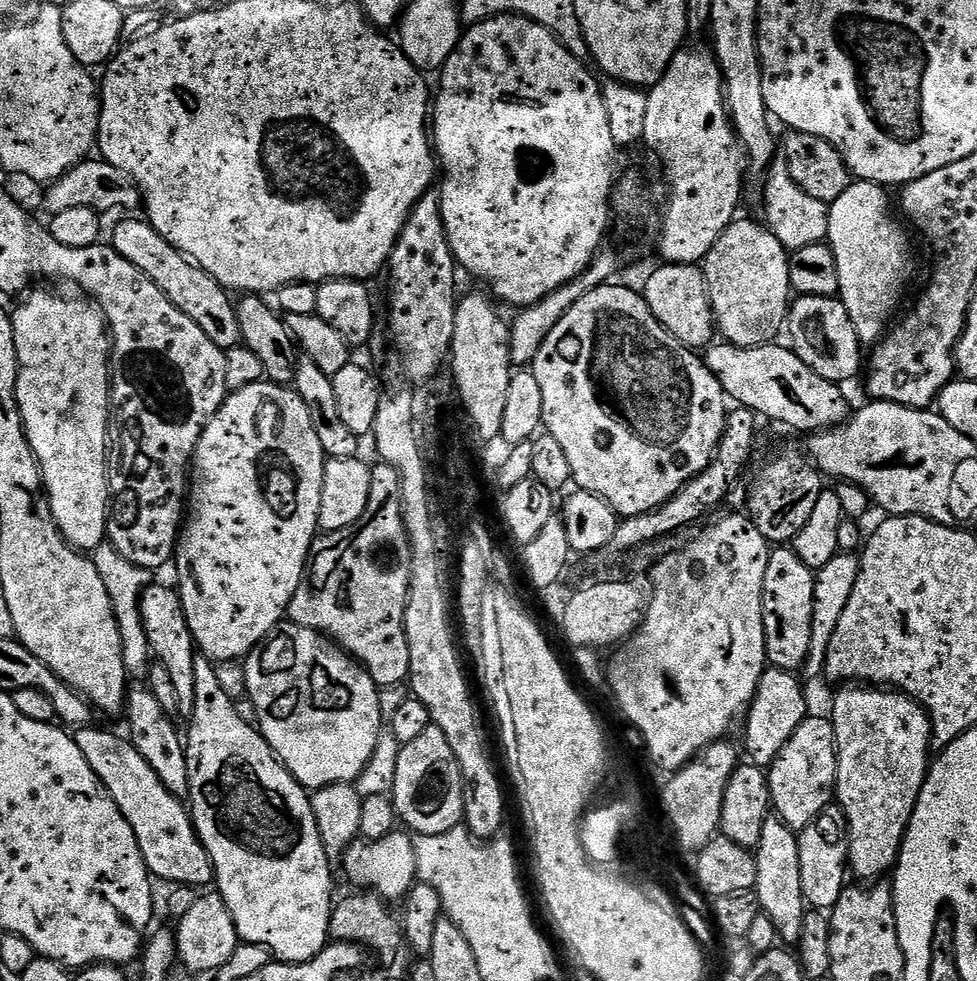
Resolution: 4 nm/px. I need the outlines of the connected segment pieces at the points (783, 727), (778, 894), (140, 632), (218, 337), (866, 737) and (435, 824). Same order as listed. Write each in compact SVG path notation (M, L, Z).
M765 667L758 682L758 690L748 705L744 724L744 748L748 751L747 759L762 769L771 768L782 754L782 746L794 738L794 730L810 714L808 700L804 697L804 688L800 685L801 677L796 672L787 672L781 668Z
M769 815L766 826L762 828L762 838L754 850L754 855L758 866L754 891L760 903L761 913L769 916L777 937L785 945L799 945L800 935L804 929L806 905L802 894L802 866L798 862L797 833L779 816Z
M110 542L99 544L90 558L94 566L98 566L98 574L102 574L102 582L106 582L106 594L110 594L114 618L118 622L118 634L122 634L122 658L128 675L132 678L147 677L153 654L146 634L146 626L142 620L140 599L148 589L148 585L153 583L153 573L124 558Z
M147 219L122 221L113 230L110 243L122 258L126 258L126 262L134 262L134 266L138 266L138 270L142 270L142 274L146 274L146 278L150 278L150 282L154 282L154 286L158 286L158 290L162 290L162 294L166 294L166 298L186 314L186 318L194 318L210 342L225 350L241 343L236 304L228 289L210 278L206 270L192 263L173 244L166 242L166 238L162 238Z
M844 686L840 693L832 700L832 712L830 719L834 726L836 735L836 794L835 803L842 811L848 823L848 867L853 877L857 876L860 882L876 882L893 871L896 866L896 859L900 856L900 847L904 841L904 835L908 829L910 818L916 809L916 803L920 797L920 791L924 785L924 779L928 776L930 767L930 749L932 748L932 722L927 712L911 696L905 696L899 690L881 690L876 686Z
M430 727L414 742L403 745L398 754L398 770L390 789L396 814L421 836L438 835L459 825L464 819L464 779L442 730Z

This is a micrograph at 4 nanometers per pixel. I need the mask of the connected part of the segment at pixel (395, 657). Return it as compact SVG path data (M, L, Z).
M380 462L377 465L372 468L370 502L366 502L366 510L359 522L350 528L321 535L313 543L310 570L305 571L294 598L288 603L286 616L291 623L327 634L349 656L363 664L377 686L386 689L403 685L410 676L410 646L406 638L404 615L412 585L412 542L404 525L400 474L390 464Z

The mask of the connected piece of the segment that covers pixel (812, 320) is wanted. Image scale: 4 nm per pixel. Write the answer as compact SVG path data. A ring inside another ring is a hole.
M797 295L788 309L786 336L787 332L792 339L792 351L814 370L814 374L837 382L852 380L859 374L862 343L846 306L836 296Z

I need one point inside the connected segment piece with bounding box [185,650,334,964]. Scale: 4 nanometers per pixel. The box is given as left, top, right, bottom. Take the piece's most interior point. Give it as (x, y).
(256, 821)

